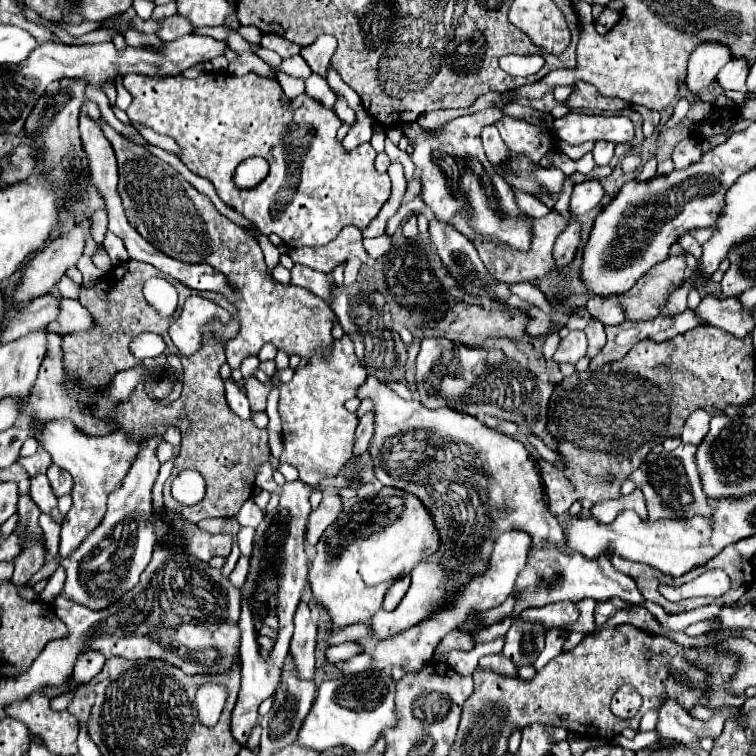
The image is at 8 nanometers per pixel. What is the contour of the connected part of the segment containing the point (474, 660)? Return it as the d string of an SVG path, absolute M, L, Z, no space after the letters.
M500 636L500 638L496 638L496 640L492 640L492 642L478 642L472 650L468 650L468 652L462 652L462 650L454 650L454 652L450 652L448 656L446 656L446 660L442 660L442 662L446 662L454 672L458 672L458 674L472 674L474 670L476 670L476 666L478 666L478 660L482 658L482 656L486 656L486 654L498 654L498 652L502 652L502 646L504 646L504 638Z

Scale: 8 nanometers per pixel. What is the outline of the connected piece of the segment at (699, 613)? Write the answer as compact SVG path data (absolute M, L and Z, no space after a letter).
M648 600L640 602L640 606L646 608L660 622L660 626L670 630L670 632L684 632L690 624L706 620L710 616L716 616L718 610L722 610L722 606L706 606L706 608L700 608L700 610L692 610L692 612L684 612L684 614L672 616L672 614L666 614L660 606L656 606L654 602L648 602Z

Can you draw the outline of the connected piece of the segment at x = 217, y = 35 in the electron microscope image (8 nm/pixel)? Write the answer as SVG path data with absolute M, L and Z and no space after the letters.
M224 26L217 27L195 27L194 34L211 36L218 40L227 40L229 31Z

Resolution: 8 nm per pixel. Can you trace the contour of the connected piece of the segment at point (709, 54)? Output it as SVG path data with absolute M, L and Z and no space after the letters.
M702 42L696 46L696 50L688 58L688 90L700 92L702 88L708 88L718 70L732 60L732 54L726 44L722 42Z

